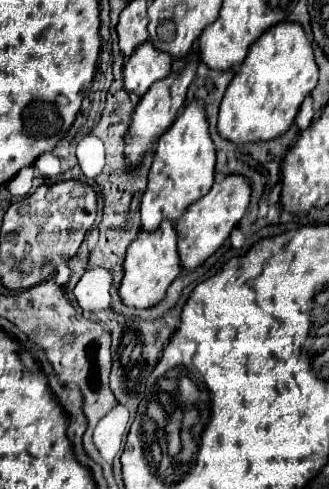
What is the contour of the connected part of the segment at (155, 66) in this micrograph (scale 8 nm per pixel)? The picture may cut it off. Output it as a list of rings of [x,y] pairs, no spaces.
[[[144,42],[134,48],[124,66],[124,90],[144,94],[150,84],[162,80],[172,70],[172,56],[152,48],[152,42]]]

